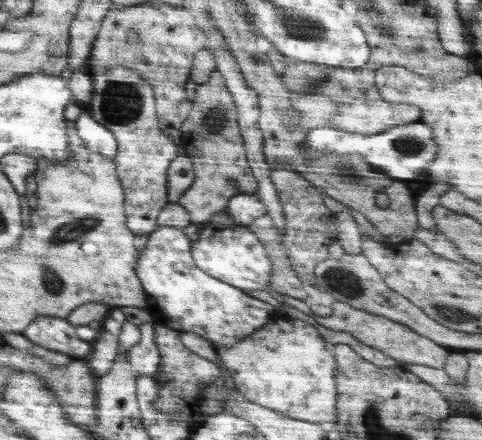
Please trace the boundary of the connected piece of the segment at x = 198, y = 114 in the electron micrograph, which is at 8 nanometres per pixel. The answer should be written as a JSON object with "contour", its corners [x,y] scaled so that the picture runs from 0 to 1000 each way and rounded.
{"contour":[[[450,159],[434,182],[405,205],[400,255],[376,291],[373,339],[402,364],[402,416],[378,439],[367,464],[394,484],[398,509],[423,509],[436,489],[469,475],[494,441],[531,441],[535,416],[506,350],[504,307],[492,280],[492,239],[481,209],[467,193],[467,175]]]}

